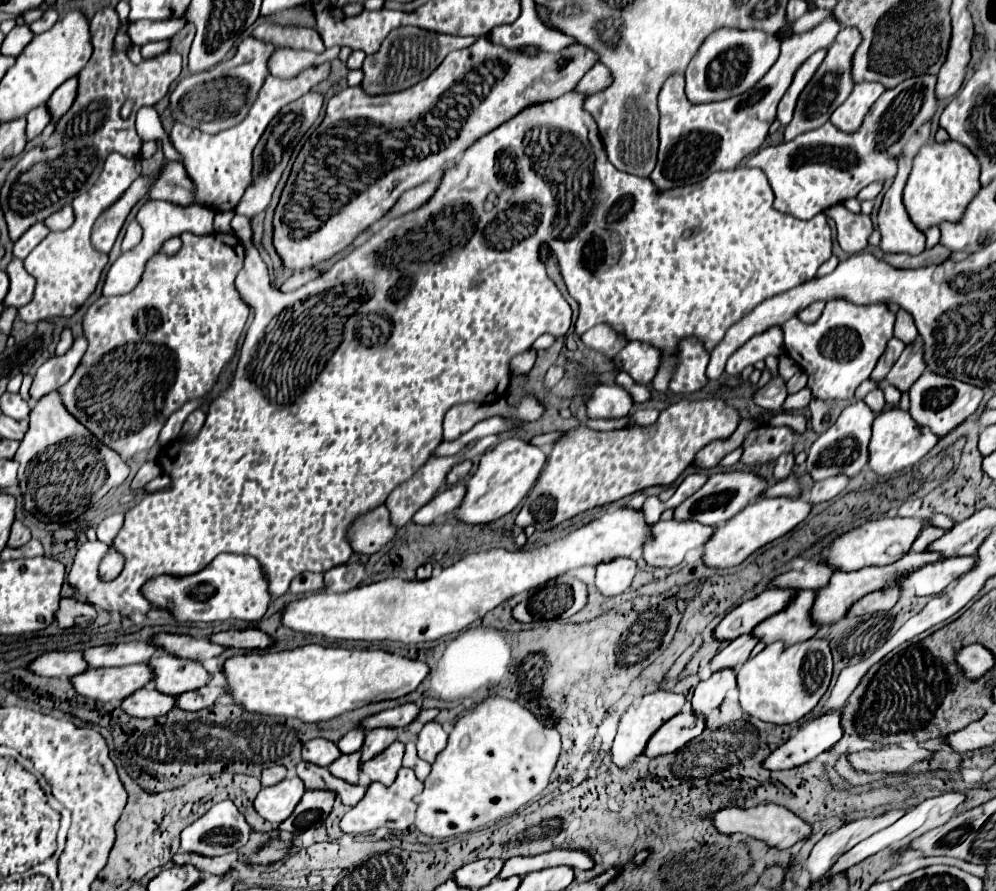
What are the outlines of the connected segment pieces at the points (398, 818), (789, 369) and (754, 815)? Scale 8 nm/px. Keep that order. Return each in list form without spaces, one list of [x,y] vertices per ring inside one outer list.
[[[402,767],[396,781],[386,787],[380,783],[370,783],[364,797],[358,801],[356,807],[352,807],[340,821],[340,829],[344,833],[368,833],[374,831],[378,827],[388,827],[394,831],[404,831],[414,823],[414,813],[416,813],[416,803],[414,803],[414,795],[422,793],[422,783],[416,779],[412,769]]]
[[[782,355],[780,357],[780,375],[788,381],[796,371],[798,371],[798,365],[788,355]]]
[[[758,805],[758,807],[750,807],[750,809],[740,809],[740,807],[728,807],[722,809],[718,813],[712,815],[716,827],[720,833],[742,833],[742,835],[750,835],[754,839],[760,839],[764,843],[768,843],[770,847],[776,849],[788,849],[800,841],[806,841],[812,833],[810,825],[800,819],[798,815],[794,815],[792,811],[788,811],[786,807],[780,805]]]

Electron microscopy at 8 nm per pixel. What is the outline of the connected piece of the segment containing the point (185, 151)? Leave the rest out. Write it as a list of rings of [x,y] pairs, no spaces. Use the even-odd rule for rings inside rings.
[[[330,63],[322,65],[312,65],[304,71],[300,71],[292,79],[280,79],[274,75],[268,75],[250,113],[246,119],[222,133],[208,135],[198,129],[192,129],[188,125],[176,123],[170,131],[170,141],[174,149],[182,155],[182,163],[186,167],[188,177],[196,185],[196,203],[202,203],[206,207],[212,207],[214,211],[234,211],[238,201],[242,199],[246,187],[250,185],[252,179],[252,151],[268,127],[268,123],[280,113],[280,109],[296,99],[300,99],[304,93],[312,91],[314,85],[324,81],[330,75]]]

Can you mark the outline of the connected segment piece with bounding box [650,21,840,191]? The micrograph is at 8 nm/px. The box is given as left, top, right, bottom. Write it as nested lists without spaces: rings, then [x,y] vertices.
[[[824,21],[816,29],[808,33],[792,33],[782,41],[782,51],[772,69],[750,89],[738,97],[730,97],[718,103],[694,105],[686,99],[684,93],[684,75],[672,75],[658,99],[660,109],[660,151],[658,163],[652,171],[652,183],[664,191],[682,185],[692,185],[704,181],[708,175],[716,171],[736,169],[738,163],[750,153],[758,151],[764,143],[770,125],[776,119],[776,107],[782,95],[788,91],[796,69],[818,49],[830,47],[840,25],[836,21]]]

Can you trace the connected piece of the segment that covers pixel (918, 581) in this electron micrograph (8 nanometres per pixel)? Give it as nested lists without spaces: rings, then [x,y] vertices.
[[[950,557],[944,561],[936,561],[936,565],[922,565],[922,569],[916,569],[916,573],[908,573],[908,577],[902,577],[900,583],[894,581],[894,587],[898,587],[900,591],[912,589],[916,595],[938,595],[972,567],[974,557]]]

